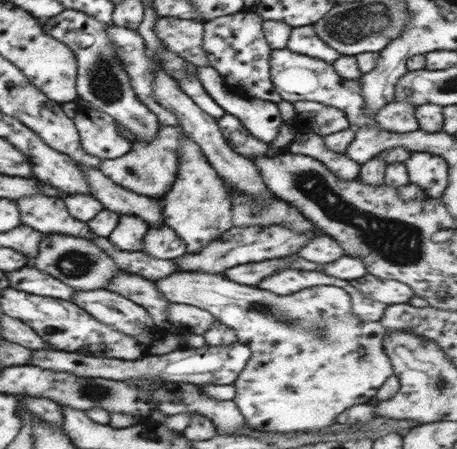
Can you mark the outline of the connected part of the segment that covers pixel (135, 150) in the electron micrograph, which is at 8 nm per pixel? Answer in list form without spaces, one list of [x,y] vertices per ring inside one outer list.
[[[118,124],[118,131],[131,142],[131,151],[116,159],[103,159],[99,166],[103,175],[135,194],[160,199],[167,196],[179,174],[179,148],[183,144],[183,138],[187,138],[180,125],[160,124],[159,133],[153,140],[137,140],[120,124]]]

